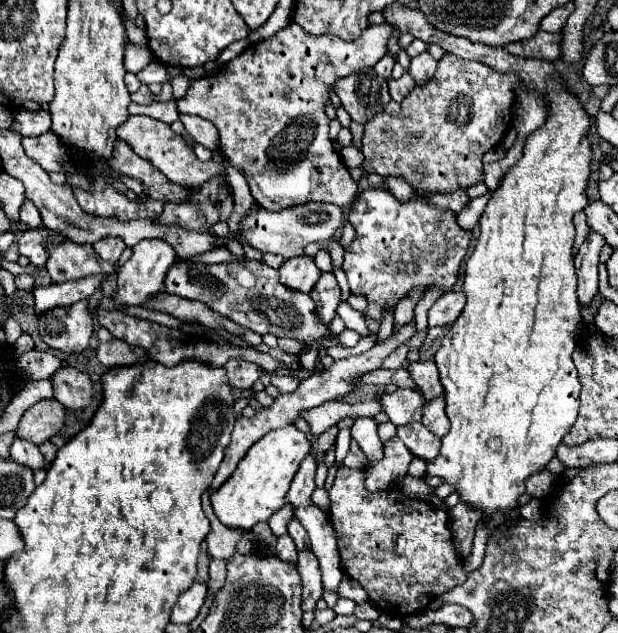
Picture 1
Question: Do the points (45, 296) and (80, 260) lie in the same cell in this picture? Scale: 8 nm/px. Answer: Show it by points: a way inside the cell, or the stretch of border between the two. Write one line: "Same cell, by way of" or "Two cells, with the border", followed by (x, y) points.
Two cells, with the border (53, 282), (63, 283), (70, 282), (76, 279), (88, 278), (89, 276), (103, 275), (105, 279), (101, 289)

